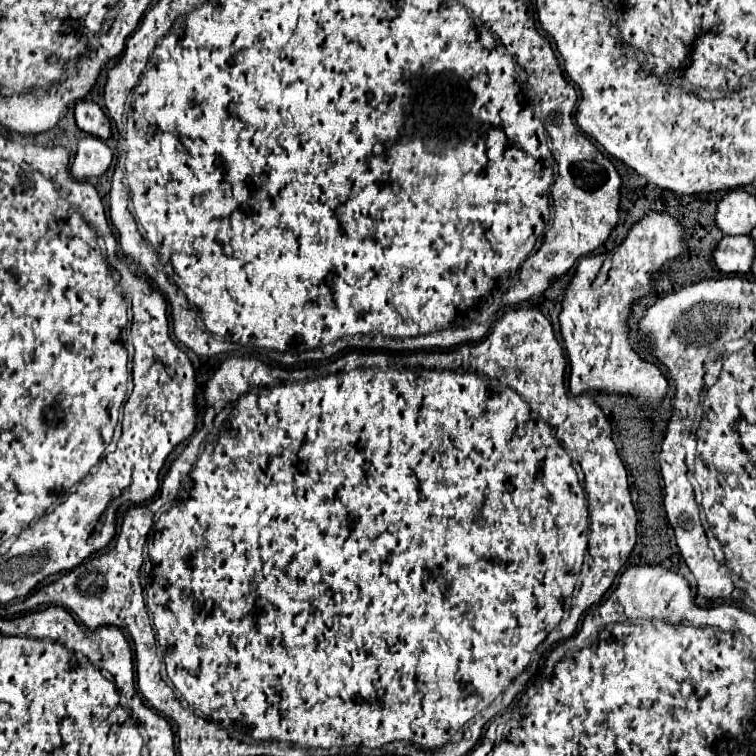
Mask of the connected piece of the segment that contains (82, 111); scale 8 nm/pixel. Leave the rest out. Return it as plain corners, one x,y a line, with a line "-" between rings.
85,100
77,102
75,104
75,120
83,132
93,134
101,140
111,138
111,122
95,102
85,102

